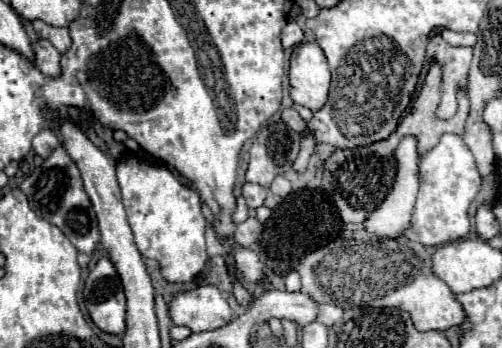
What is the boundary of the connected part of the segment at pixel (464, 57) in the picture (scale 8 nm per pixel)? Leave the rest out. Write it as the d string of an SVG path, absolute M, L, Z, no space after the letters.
M434 36L428 44L426 58L432 62L440 62L444 70L442 78L442 102L438 106L438 118L450 118L458 104L456 104L456 86L466 86L468 80L468 66L472 62L472 48L464 46L450 46L440 36Z

